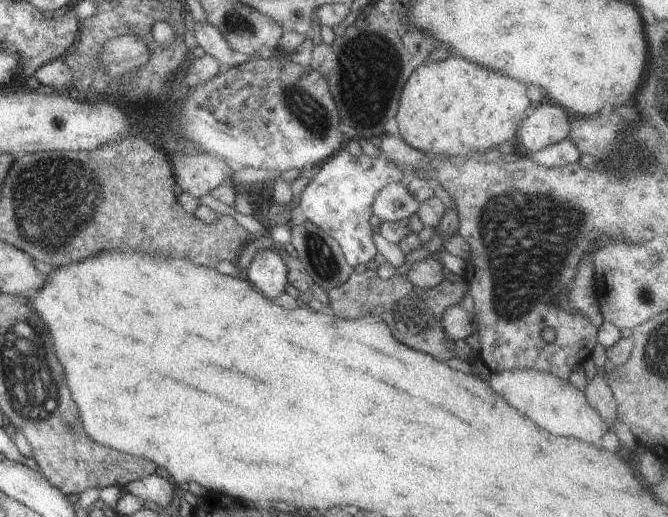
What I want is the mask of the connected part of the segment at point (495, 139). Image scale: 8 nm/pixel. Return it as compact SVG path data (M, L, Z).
M451 54L439 62L424 62L418 66L405 83L396 114L399 137L410 147L426 153L428 156L458 157L464 146L486 150L494 148L500 142L508 142L516 136L519 126L526 117L526 108L532 105L528 99L526 84L516 82L500 72L488 70L480 64L465 60L463 57Z

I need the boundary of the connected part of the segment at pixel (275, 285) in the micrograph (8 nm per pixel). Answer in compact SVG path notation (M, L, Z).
M263 249L257 251L250 262L250 267L244 270L244 278L254 290L275 302L289 282L285 260L274 249Z

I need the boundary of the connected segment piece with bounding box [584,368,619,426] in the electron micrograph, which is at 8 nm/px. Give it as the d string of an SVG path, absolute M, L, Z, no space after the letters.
M604 368L598 370L594 378L587 379L585 397L589 404L594 407L598 414L604 419L607 425L612 425L619 418L617 402L612 394L612 390L606 384L604 378Z

